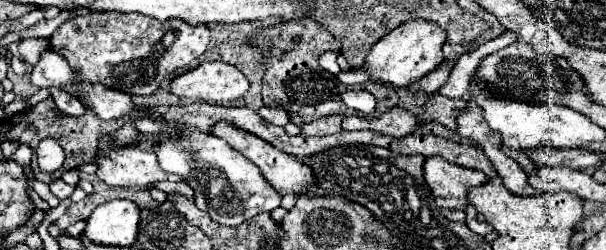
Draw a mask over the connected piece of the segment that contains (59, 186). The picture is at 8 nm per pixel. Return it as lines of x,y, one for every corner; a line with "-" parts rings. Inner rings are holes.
56,179
56,181
50,183
50,191
52,191
60,201
64,201
64,199
68,199
70,193
74,191
74,185
66,185
62,179

